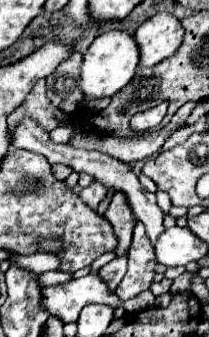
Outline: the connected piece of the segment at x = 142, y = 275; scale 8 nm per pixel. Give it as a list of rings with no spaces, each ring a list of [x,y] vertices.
[[[136,223],[132,245],[128,251],[128,271],[126,271],[124,279],[120,281],[120,285],[116,287],[116,295],[122,301],[126,301],[126,299],[132,299],[132,297],[140,295],[142,291],[150,289],[152,277],[156,275],[154,267],[156,267],[154,247],[144,231],[144,225]]]

